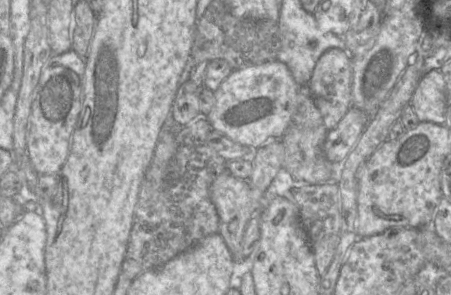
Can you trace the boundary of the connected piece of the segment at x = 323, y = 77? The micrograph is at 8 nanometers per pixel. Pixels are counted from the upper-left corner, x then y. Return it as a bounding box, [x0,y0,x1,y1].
[308,48,352,131]

